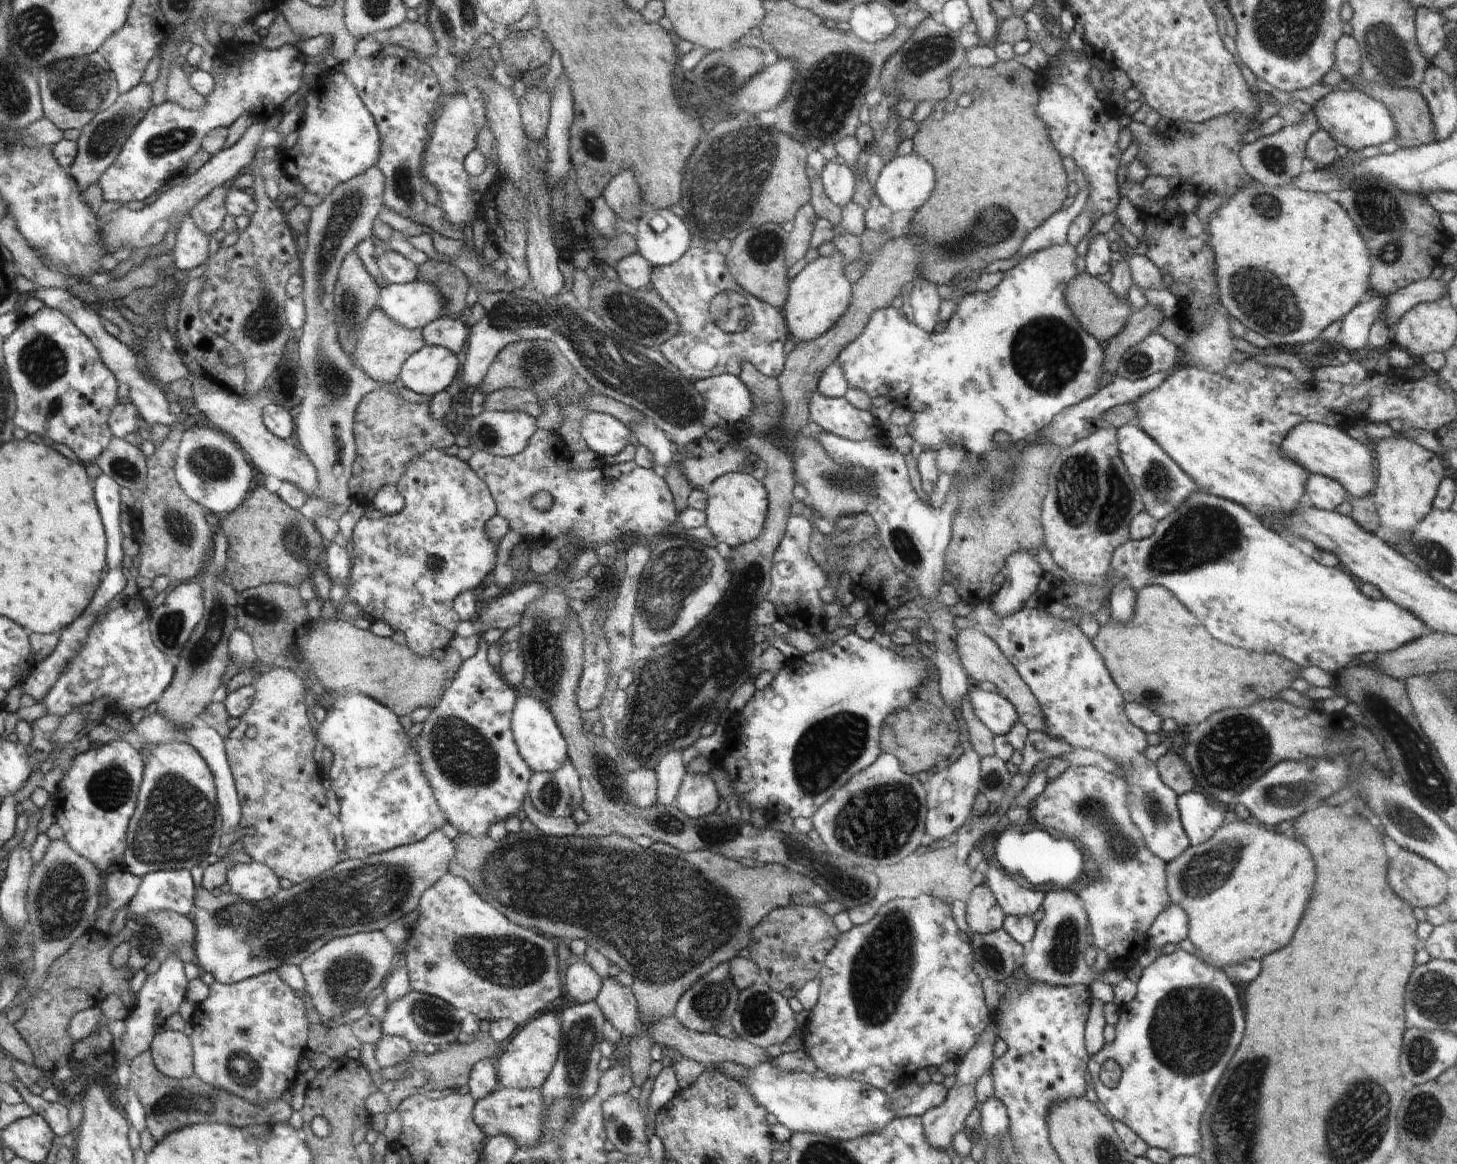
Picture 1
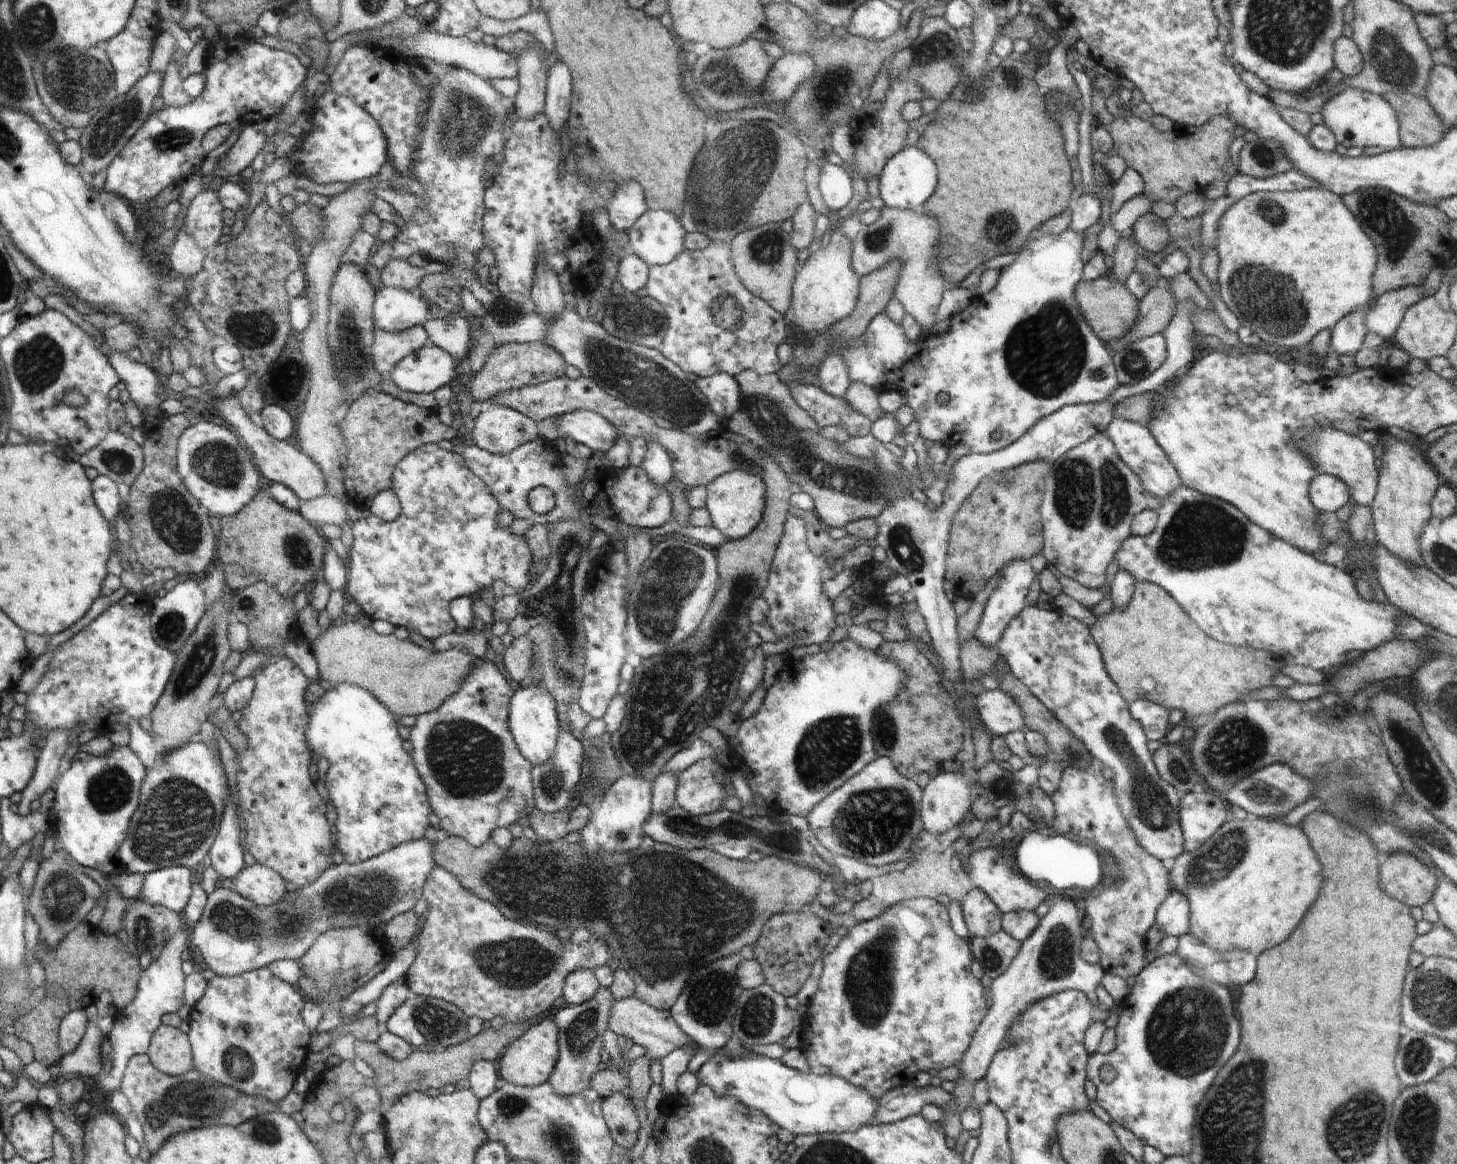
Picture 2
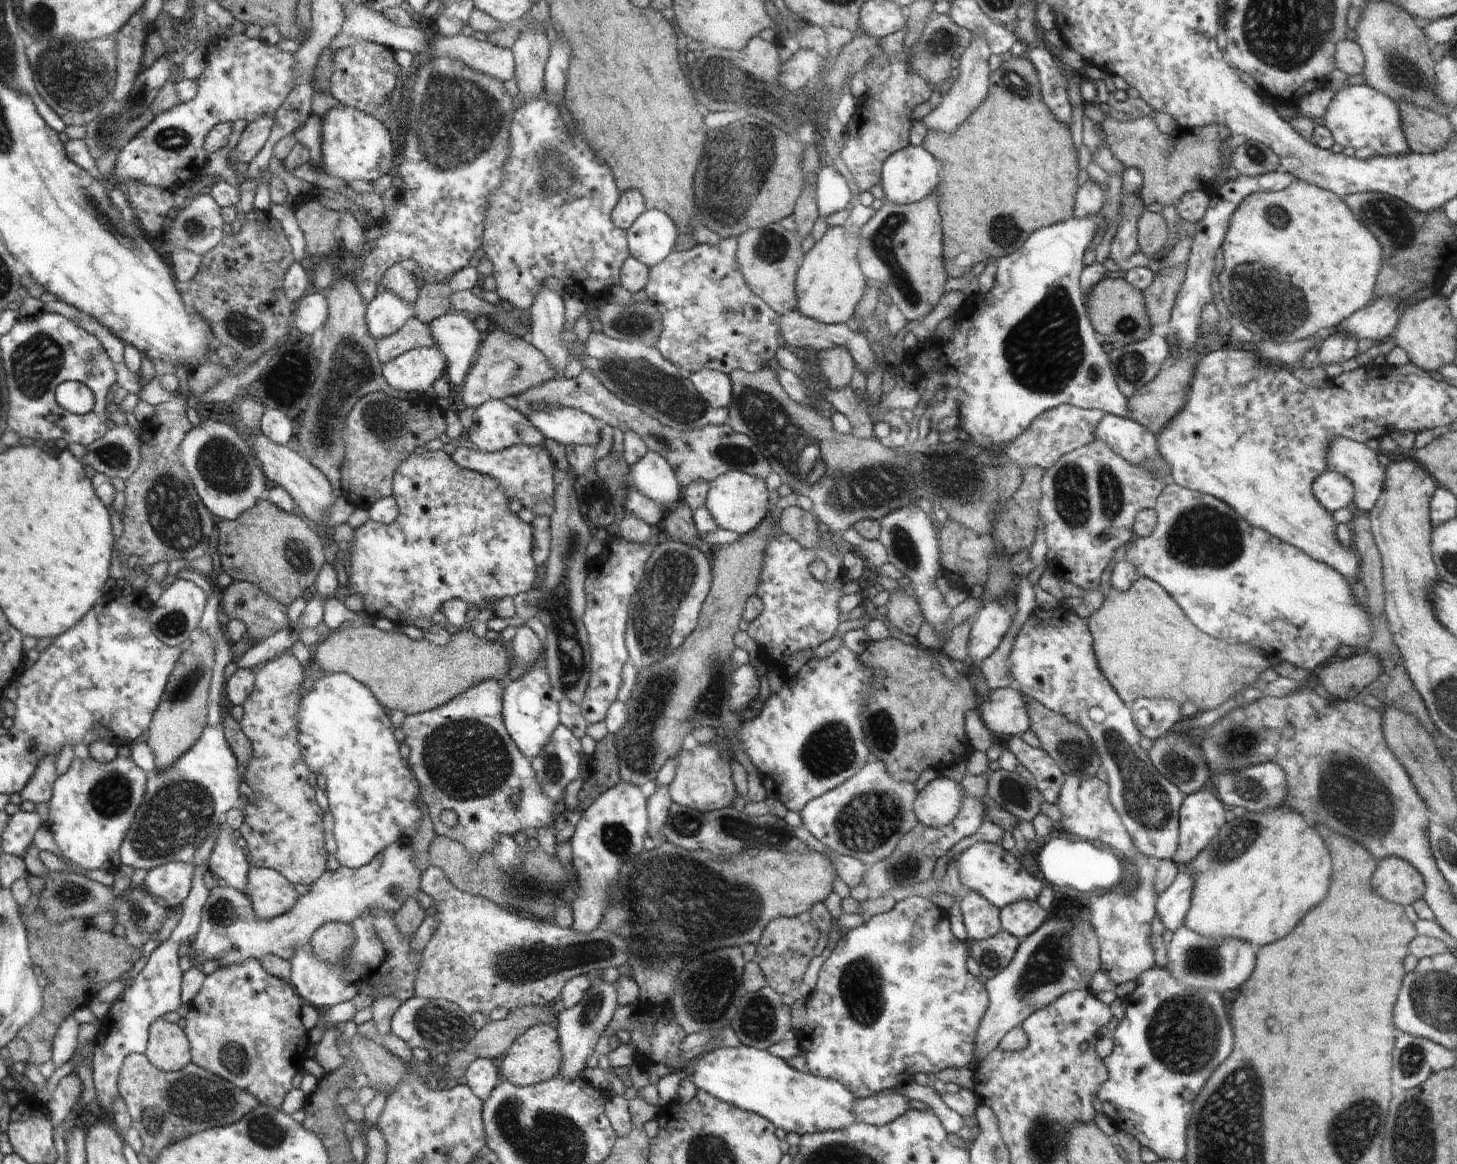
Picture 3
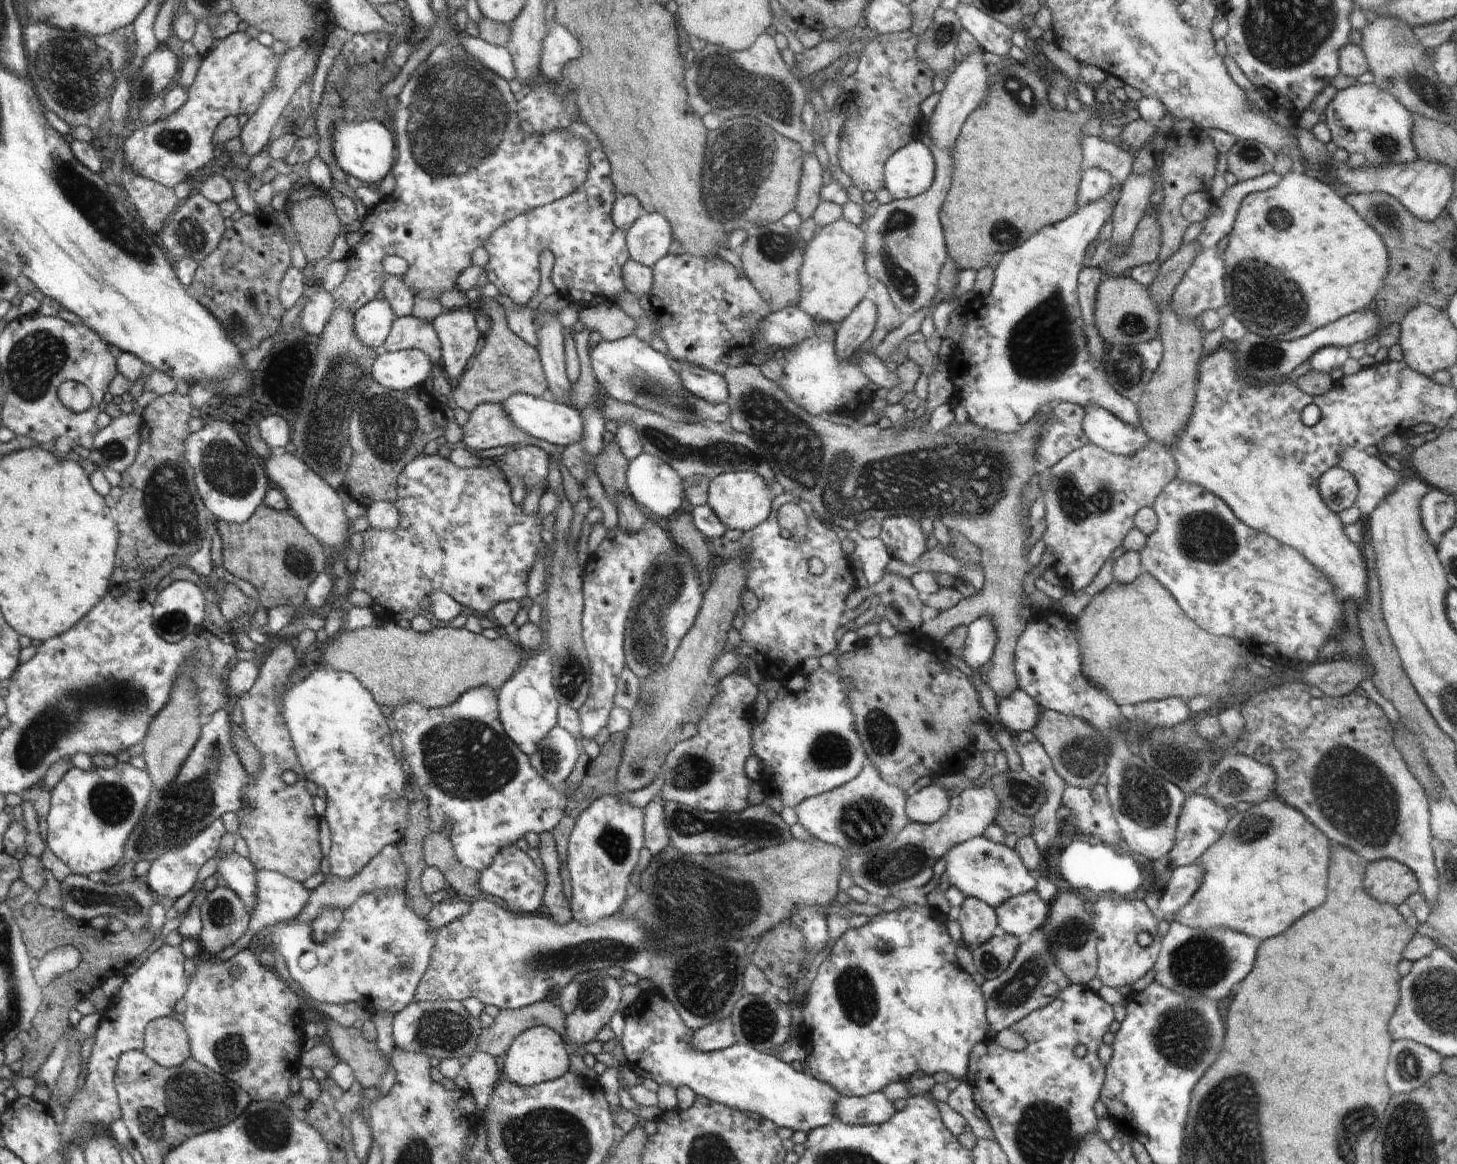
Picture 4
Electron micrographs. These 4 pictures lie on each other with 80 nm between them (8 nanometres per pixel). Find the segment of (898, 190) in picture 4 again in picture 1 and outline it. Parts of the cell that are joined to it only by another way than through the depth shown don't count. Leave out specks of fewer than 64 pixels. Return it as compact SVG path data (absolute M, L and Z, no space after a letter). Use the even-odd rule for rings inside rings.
M918 156L892 157L885 163L873 189L882 204L891 208L893 212L916 212L932 196L936 180L937 176L926 159Z

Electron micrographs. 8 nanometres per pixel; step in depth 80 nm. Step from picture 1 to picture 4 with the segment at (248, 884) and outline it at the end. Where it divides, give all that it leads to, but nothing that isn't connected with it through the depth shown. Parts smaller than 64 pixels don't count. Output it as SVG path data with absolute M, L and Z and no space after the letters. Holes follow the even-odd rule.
M257 869L257 904L254 905L253 920L251 922L251 929L244 932L242 940L236 946L228 946L224 950L218 952L212 957L216 963L224 962L232 958L241 950L249 948L250 944L255 942L257 932L264 927L272 927L276 923L286 923L287 920L294 918L301 913L301 910L309 901L311 891L306 890L302 883L290 878L290 876L283 875L280 871L269 871L268 869Z

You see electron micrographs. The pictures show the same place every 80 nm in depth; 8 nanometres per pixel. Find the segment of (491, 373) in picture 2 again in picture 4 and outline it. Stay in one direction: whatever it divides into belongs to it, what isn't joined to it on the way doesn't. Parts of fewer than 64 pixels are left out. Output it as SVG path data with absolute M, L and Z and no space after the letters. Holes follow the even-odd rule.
M487 297L479 300L477 309L491 321L490 333L482 350L469 362L465 374L454 383L453 398L458 407L468 413L480 403L503 404L509 397L518 393L547 398L548 384L539 350L528 345L508 328L504 314L497 309L497 305L498 303Z

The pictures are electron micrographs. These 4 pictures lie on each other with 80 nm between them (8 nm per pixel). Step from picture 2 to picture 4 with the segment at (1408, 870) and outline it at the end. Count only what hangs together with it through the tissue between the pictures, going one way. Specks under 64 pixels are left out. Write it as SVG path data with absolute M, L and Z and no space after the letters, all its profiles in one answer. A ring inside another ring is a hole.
M1394 859L1369 863L1365 870L1364 886L1372 898L1395 906L1420 890L1414 871Z

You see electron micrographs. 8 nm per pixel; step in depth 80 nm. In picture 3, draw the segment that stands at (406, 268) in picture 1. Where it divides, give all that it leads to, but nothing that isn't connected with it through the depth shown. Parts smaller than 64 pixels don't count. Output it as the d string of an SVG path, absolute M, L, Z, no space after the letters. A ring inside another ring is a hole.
M393 265L381 278L386 291L394 293L407 303L414 303L421 286L420 272L408 271L402 265Z

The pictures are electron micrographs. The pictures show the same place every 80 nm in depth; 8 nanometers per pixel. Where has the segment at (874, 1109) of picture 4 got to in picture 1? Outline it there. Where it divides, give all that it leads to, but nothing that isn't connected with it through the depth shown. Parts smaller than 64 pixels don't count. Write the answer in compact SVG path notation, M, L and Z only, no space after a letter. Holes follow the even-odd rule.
M910 1081L891 1090L897 1117L921 1117L927 1110L942 1104L948 1092L942 1083L932 1081L923 1084Z

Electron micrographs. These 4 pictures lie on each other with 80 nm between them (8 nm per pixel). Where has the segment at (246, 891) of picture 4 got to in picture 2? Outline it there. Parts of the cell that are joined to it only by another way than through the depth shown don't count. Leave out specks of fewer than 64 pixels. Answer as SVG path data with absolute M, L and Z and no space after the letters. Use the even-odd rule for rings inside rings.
M230 792L224 814L221 816L220 832L208 854L211 858L211 867L222 876L222 879L233 880L246 866L243 859L244 850L240 847L242 834L236 804Z

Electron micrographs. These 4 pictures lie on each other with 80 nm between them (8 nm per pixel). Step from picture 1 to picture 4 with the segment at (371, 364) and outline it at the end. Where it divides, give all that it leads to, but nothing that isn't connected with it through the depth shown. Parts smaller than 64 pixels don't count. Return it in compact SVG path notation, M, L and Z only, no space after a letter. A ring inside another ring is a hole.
M412 314L394 319L388 338L376 351L382 354L410 349L420 349L430 354L432 362L441 358L440 339L433 324L424 322Z

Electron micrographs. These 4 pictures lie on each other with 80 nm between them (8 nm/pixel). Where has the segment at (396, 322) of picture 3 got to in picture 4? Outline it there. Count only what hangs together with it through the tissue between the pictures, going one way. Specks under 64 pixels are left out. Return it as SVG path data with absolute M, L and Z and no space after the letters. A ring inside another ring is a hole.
M375 298L362 305L355 315L358 336L374 350L388 338L394 319L398 317L386 299Z

